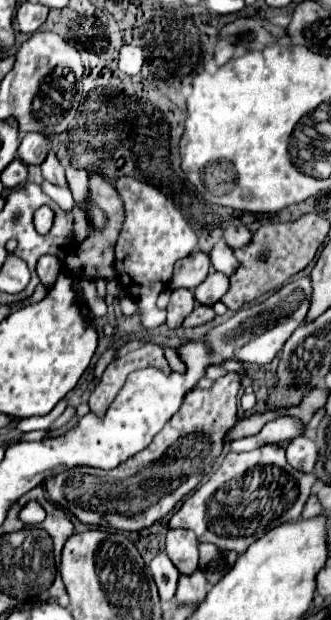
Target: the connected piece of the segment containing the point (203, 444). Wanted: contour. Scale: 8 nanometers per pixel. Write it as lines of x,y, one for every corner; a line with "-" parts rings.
230,372
216,380
210,390
196,388
190,392
180,412
170,418
158,436
154,436
152,444
118,468
74,468
62,472
62,476
52,476
44,484
52,502
70,510
80,522
96,528
112,526
118,530
142,530
152,526
174,510
174,506
212,472
216,458
222,454
224,436
236,424
240,380
242,378
236,372

